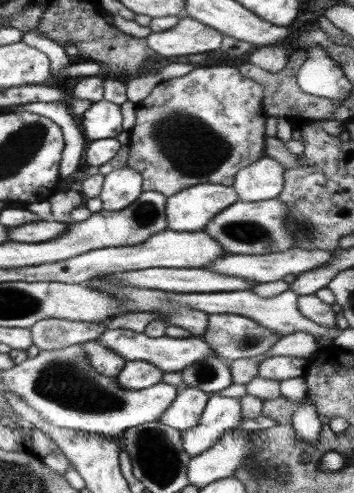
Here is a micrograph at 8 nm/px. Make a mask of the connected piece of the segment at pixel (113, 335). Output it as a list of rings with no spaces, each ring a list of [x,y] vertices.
[[[116,328],[106,329],[97,338],[98,342],[101,342],[114,350],[116,354],[125,358],[126,361],[140,360],[142,362],[150,362],[154,366],[158,366],[162,372],[180,372],[188,365],[192,365],[196,362],[202,362],[202,360],[214,355],[214,350],[210,348],[208,342],[202,337],[186,337],[186,338],[170,338],[170,336],[152,337],[146,336],[144,333],[137,333],[130,329]]]

